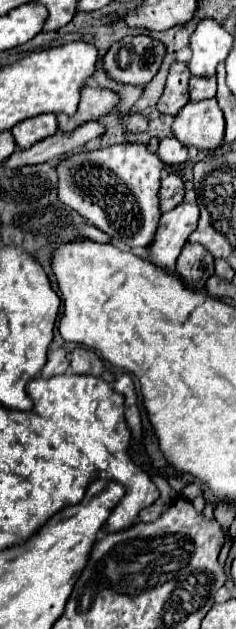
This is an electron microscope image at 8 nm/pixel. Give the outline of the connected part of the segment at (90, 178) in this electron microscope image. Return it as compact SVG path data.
M125 141L101 149L77 149L55 163L57 169L57 199L85 217L91 225L123 247L141 247L153 241L159 209L159 187L165 163L147 149L143 141Z

